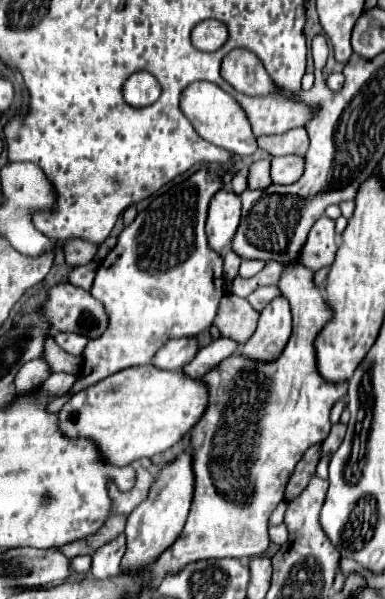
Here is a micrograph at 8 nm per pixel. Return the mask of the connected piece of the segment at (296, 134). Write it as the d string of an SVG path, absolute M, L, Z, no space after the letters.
M292 129L280 137L258 137L258 147L270 155L306 155L308 133L304 129Z

